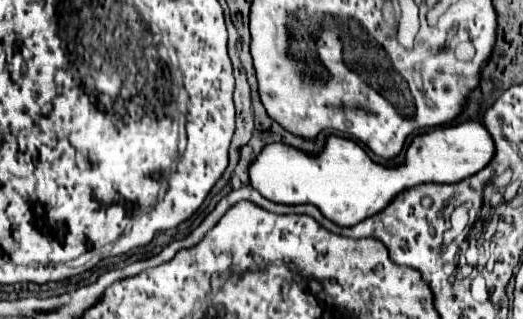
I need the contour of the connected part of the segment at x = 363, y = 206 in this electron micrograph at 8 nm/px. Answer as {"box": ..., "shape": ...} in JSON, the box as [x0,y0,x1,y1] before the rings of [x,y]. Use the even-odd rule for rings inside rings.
{"box":[249,120,495,228],"shape":[[[465,120],[455,126],[437,128],[417,136],[407,148],[403,166],[387,168],[369,158],[369,154],[353,140],[329,136],[325,150],[309,158],[287,144],[269,144],[249,170],[251,186],[267,200],[281,204],[313,204],[325,218],[337,226],[349,228],[361,220],[375,216],[393,202],[403,190],[419,184],[455,184],[481,172],[495,156],[495,142],[481,122]]]}

